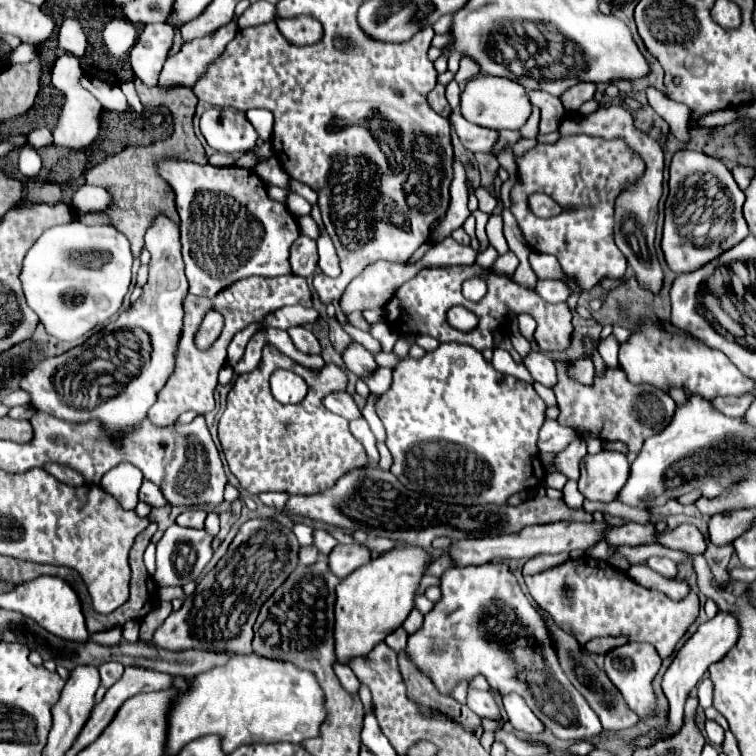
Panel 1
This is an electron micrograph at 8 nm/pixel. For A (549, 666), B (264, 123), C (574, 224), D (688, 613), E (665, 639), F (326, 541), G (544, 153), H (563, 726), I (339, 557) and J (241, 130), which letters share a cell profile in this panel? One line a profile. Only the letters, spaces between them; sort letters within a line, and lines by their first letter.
A H
B
C G
D E
F
I
J

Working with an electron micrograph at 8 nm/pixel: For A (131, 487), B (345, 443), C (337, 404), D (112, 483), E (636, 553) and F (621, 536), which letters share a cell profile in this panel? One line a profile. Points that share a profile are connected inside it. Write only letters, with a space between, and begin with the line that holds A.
A D
B
C
E
F

